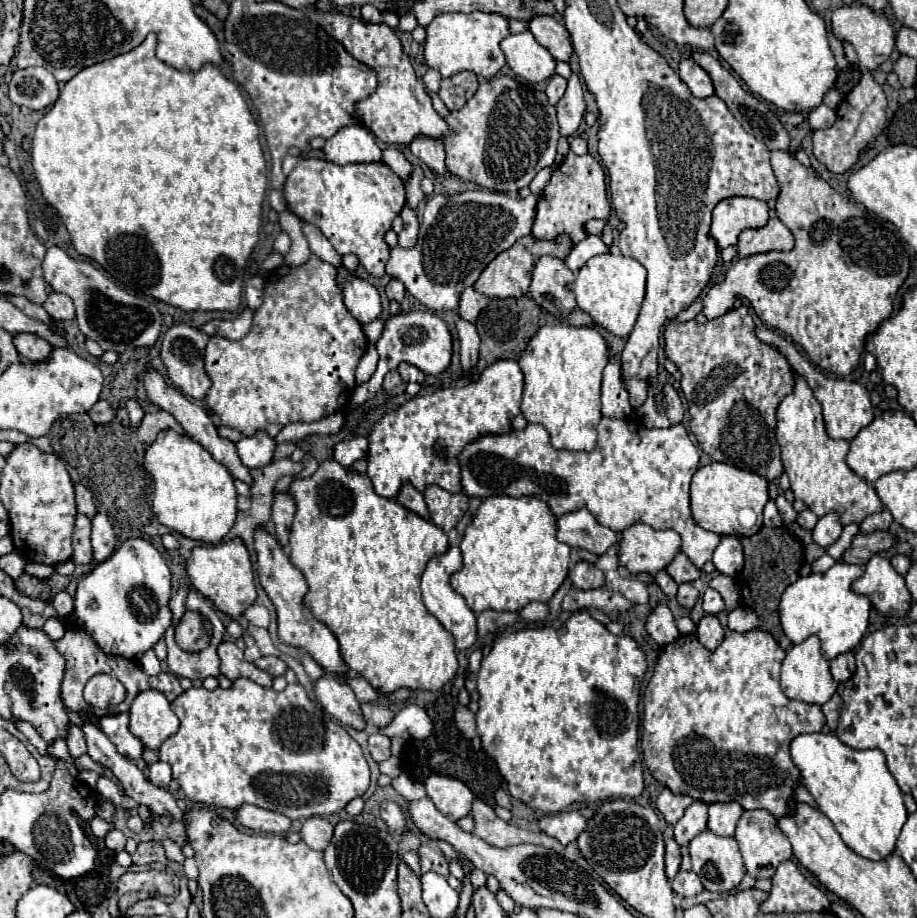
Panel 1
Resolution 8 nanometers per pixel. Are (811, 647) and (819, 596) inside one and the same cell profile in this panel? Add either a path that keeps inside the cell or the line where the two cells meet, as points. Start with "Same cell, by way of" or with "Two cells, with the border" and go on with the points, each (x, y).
Two cells, with the border (793, 644), (800, 644), (808, 639), (808, 637), (816, 635), (821, 643), (822, 655), (829, 660)

